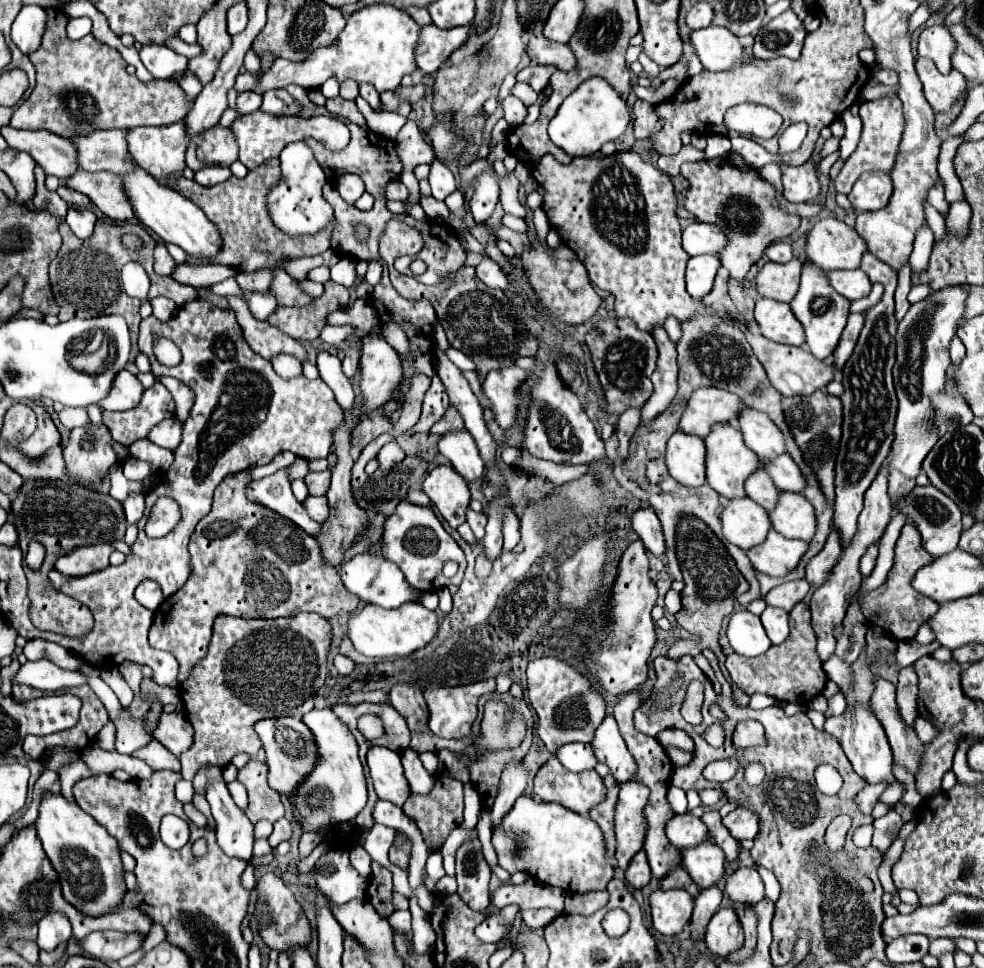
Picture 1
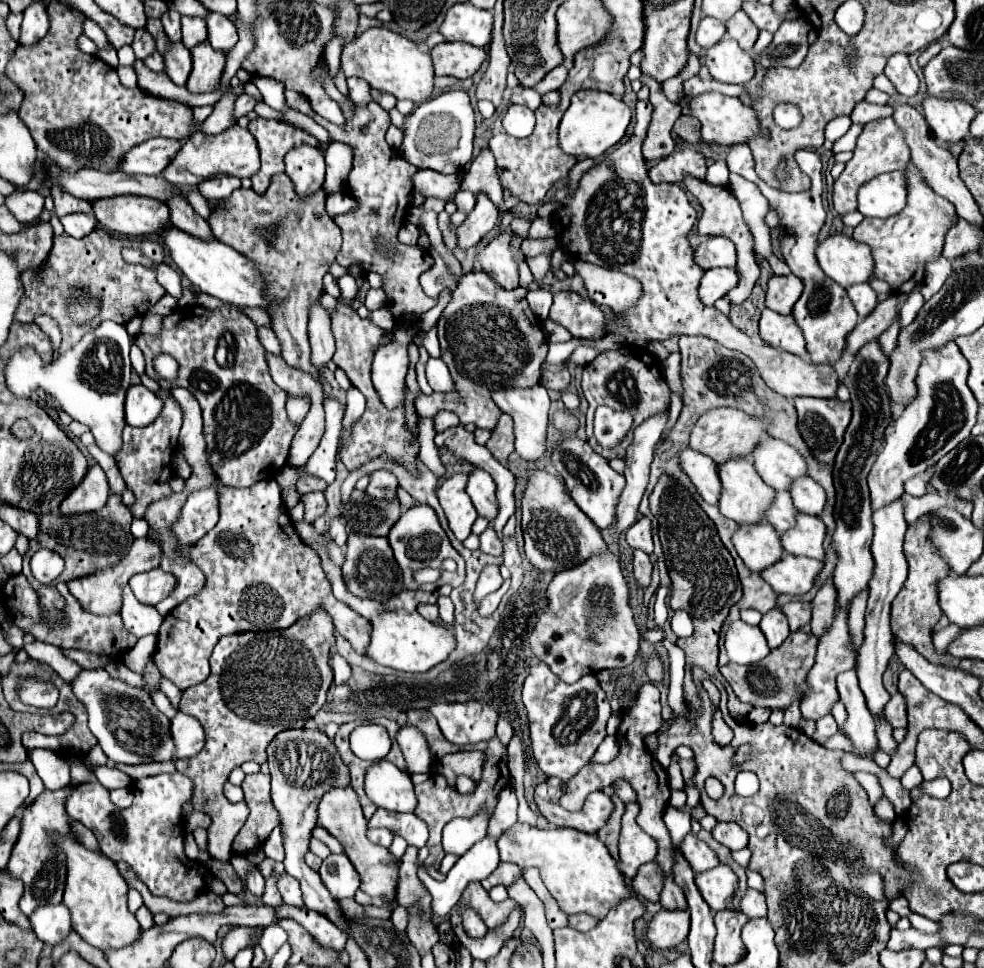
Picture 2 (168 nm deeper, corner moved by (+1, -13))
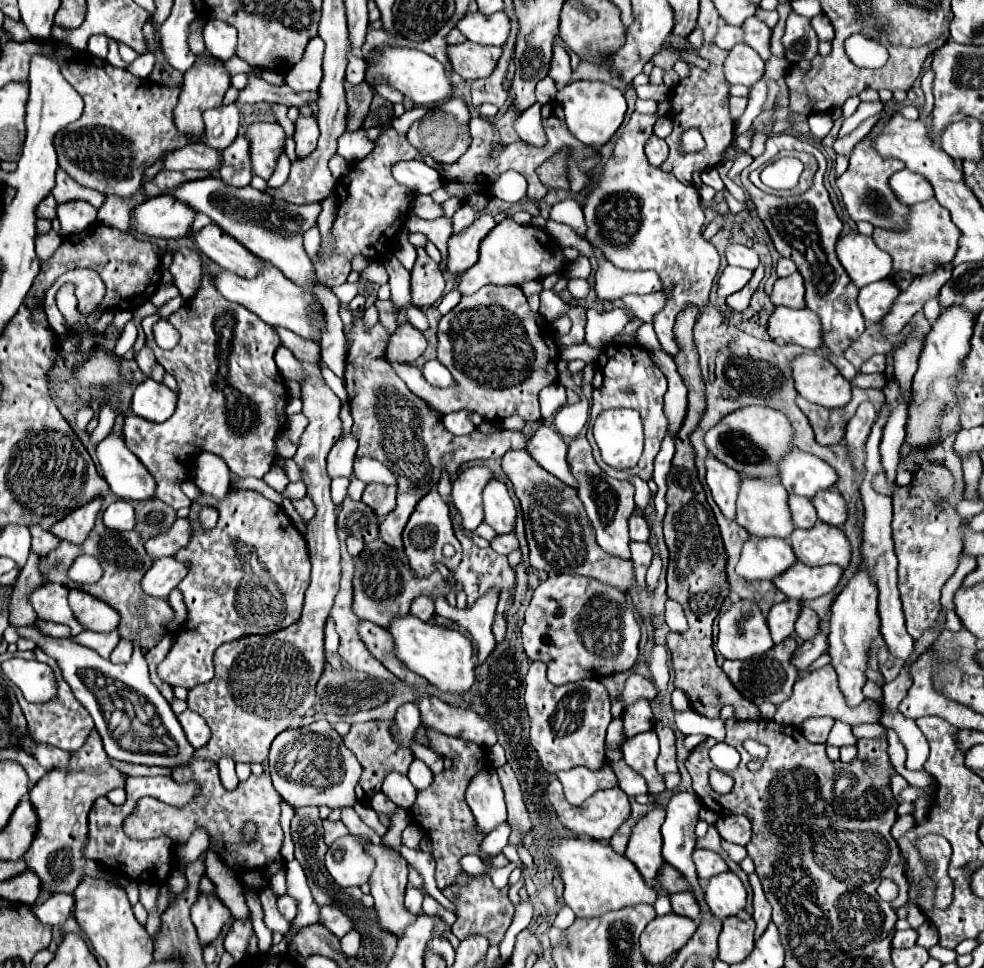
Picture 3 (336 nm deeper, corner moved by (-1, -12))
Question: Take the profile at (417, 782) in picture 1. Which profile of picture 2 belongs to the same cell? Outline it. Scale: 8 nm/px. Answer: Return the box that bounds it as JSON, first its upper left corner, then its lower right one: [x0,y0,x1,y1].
[396,724,432,774]

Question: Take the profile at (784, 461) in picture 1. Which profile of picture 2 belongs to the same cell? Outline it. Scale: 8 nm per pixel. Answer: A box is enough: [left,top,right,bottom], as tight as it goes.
[788,476,826,516]

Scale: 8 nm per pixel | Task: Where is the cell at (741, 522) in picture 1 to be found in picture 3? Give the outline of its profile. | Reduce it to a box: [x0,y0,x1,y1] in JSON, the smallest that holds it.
[736,537,796,581]

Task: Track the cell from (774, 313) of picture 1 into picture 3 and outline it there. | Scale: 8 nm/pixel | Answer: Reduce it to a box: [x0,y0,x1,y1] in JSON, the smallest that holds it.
[768,307,822,349]

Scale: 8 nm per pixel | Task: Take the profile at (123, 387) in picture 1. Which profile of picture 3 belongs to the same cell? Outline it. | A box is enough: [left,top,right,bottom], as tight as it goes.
[132,377,178,423]

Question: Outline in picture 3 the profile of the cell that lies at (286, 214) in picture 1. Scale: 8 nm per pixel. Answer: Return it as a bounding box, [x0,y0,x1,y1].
[294,115,318,157]

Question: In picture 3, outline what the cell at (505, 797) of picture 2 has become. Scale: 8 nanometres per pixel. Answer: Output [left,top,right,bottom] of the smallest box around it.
[482,823,510,855]

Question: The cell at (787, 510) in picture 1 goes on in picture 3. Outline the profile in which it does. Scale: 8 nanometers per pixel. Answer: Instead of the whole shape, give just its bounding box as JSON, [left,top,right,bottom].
[790,521,850,569]

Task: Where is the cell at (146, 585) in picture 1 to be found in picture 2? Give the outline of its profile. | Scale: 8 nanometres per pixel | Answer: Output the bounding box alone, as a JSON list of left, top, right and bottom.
[128,568,176,606]

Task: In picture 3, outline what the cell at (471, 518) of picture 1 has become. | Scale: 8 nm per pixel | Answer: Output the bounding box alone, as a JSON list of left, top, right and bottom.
[492,533,520,555]

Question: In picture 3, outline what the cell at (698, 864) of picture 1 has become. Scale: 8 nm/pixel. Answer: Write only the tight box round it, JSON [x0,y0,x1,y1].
[704,871,746,919]

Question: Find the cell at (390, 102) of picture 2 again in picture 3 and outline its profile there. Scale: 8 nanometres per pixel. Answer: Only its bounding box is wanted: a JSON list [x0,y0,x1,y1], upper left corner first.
[346,83,372,131]

